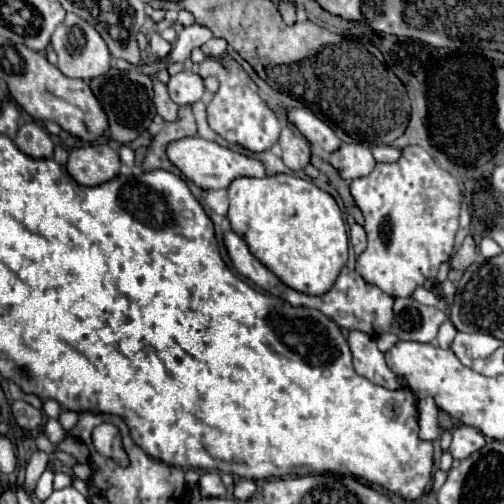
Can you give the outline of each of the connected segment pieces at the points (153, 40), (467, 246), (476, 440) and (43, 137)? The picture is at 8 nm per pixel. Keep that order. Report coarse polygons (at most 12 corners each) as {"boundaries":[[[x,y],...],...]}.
{"boundaries":[[[159,32],[149,36],[151,56],[165,60],[171,44],[161,38]],[[465,240],[451,268],[465,270],[475,260],[475,244]],[[471,426],[453,430],[449,452],[465,460],[485,445],[485,437]],[[37,122],[15,144],[31,158],[53,158],[53,140]]]}

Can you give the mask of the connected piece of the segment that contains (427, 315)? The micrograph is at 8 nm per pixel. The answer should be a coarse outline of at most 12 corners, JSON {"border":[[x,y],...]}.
{"border":[[395,298],[391,332],[433,342],[447,316],[413,298]]}

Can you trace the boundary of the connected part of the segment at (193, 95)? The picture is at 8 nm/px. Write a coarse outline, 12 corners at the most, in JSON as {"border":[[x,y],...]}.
{"border":[[179,72],[167,82],[175,104],[195,104],[203,98],[203,78]]}

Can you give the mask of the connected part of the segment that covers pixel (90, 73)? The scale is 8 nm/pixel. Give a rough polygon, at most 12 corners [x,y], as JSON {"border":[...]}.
{"border":[[67,14],[51,44],[57,68],[91,80],[111,68],[99,32]]}

